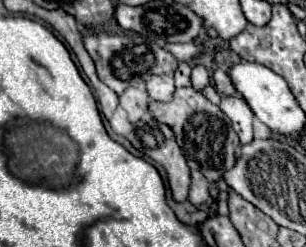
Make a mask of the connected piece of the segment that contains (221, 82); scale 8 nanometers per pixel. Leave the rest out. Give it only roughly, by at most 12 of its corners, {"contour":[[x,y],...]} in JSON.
{"contour":[[216,69],[212,75],[220,95],[236,95],[226,71]]}

